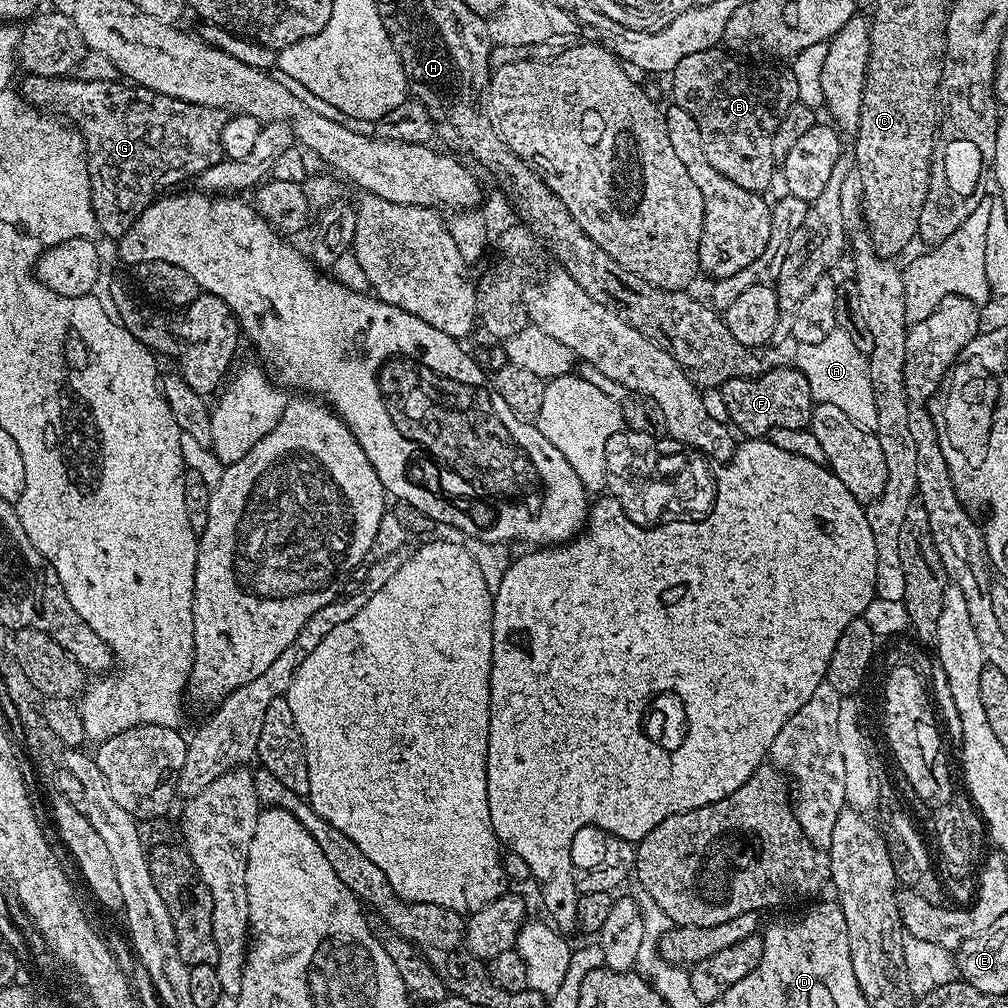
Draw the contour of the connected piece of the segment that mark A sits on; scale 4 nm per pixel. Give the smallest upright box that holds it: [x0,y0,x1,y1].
[795,328,878,429]

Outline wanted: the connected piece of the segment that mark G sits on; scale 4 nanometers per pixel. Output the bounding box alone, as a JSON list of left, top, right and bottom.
[18,74,226,238]

